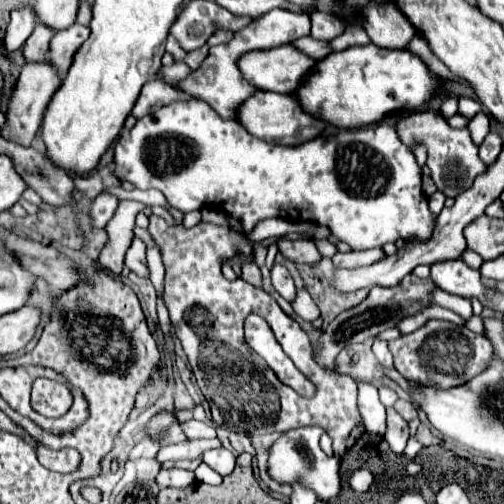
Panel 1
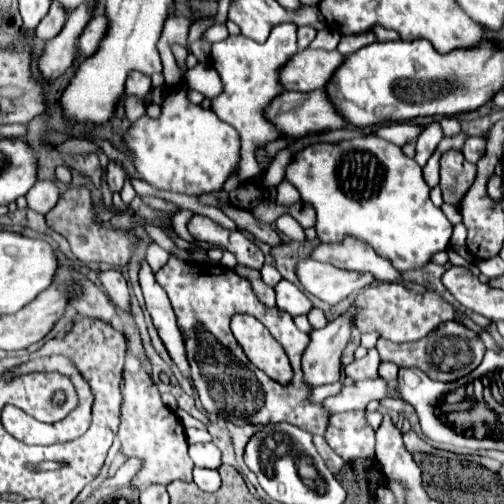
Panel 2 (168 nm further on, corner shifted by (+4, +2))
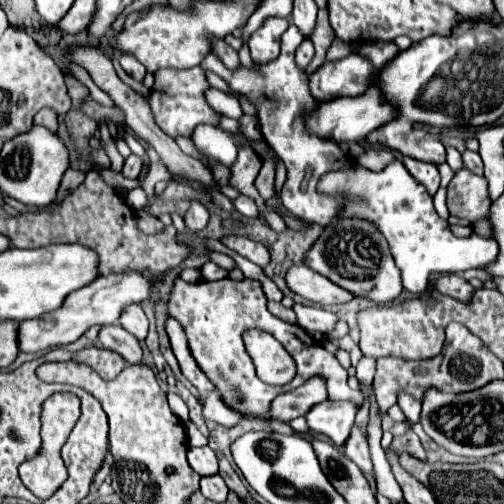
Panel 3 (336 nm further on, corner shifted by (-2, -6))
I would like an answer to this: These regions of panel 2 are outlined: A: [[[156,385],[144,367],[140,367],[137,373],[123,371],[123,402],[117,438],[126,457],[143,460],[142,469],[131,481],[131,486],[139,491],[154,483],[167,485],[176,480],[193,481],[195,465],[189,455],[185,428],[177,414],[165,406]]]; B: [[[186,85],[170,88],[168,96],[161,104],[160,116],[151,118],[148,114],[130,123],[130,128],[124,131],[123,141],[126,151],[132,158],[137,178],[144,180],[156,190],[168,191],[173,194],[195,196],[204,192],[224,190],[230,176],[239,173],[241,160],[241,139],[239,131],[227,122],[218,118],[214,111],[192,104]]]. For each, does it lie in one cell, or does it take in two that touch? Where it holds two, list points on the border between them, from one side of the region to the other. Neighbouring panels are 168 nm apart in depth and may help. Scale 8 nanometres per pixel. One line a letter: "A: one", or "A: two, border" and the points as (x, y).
A: one
B: one

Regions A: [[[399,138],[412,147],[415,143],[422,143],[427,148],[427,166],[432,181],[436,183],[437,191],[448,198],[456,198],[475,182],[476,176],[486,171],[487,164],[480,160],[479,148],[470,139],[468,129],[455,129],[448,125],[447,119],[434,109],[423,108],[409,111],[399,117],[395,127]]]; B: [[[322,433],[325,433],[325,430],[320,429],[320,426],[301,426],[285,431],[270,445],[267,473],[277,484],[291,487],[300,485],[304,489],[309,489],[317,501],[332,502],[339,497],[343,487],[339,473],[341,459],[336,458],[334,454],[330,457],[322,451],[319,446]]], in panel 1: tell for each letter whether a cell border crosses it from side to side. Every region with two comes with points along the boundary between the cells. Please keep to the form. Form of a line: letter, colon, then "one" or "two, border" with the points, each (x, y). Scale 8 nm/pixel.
A: one
B: one

